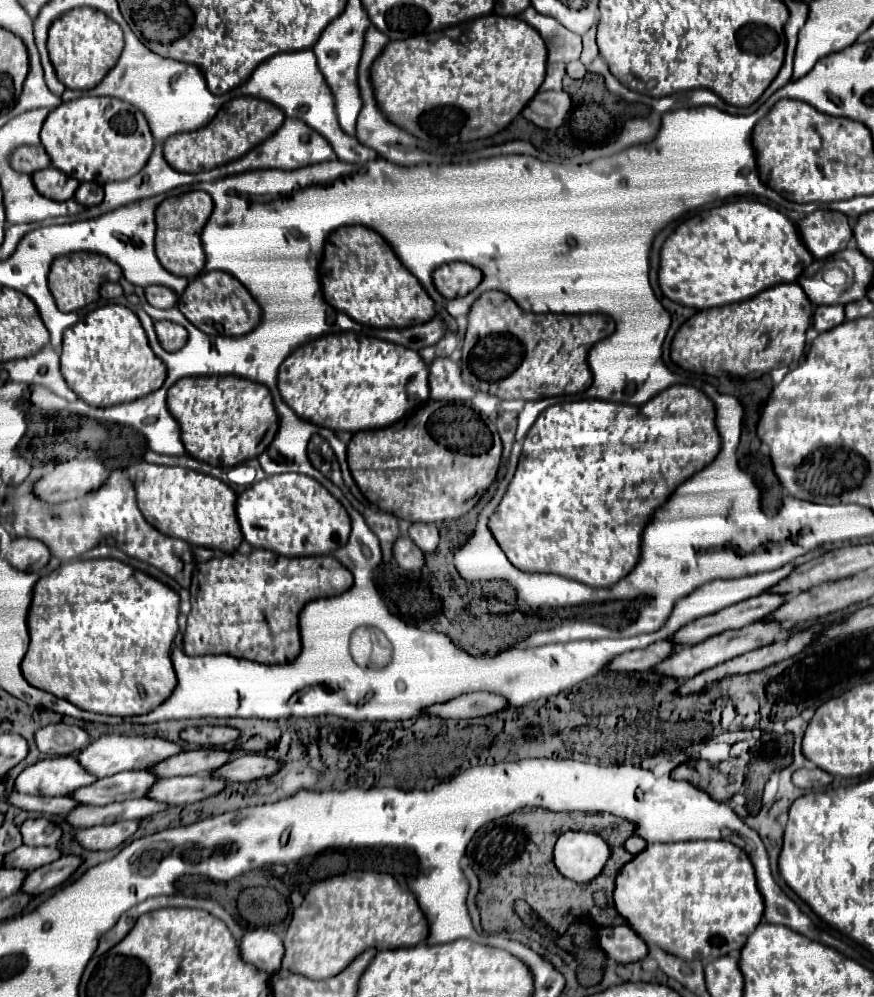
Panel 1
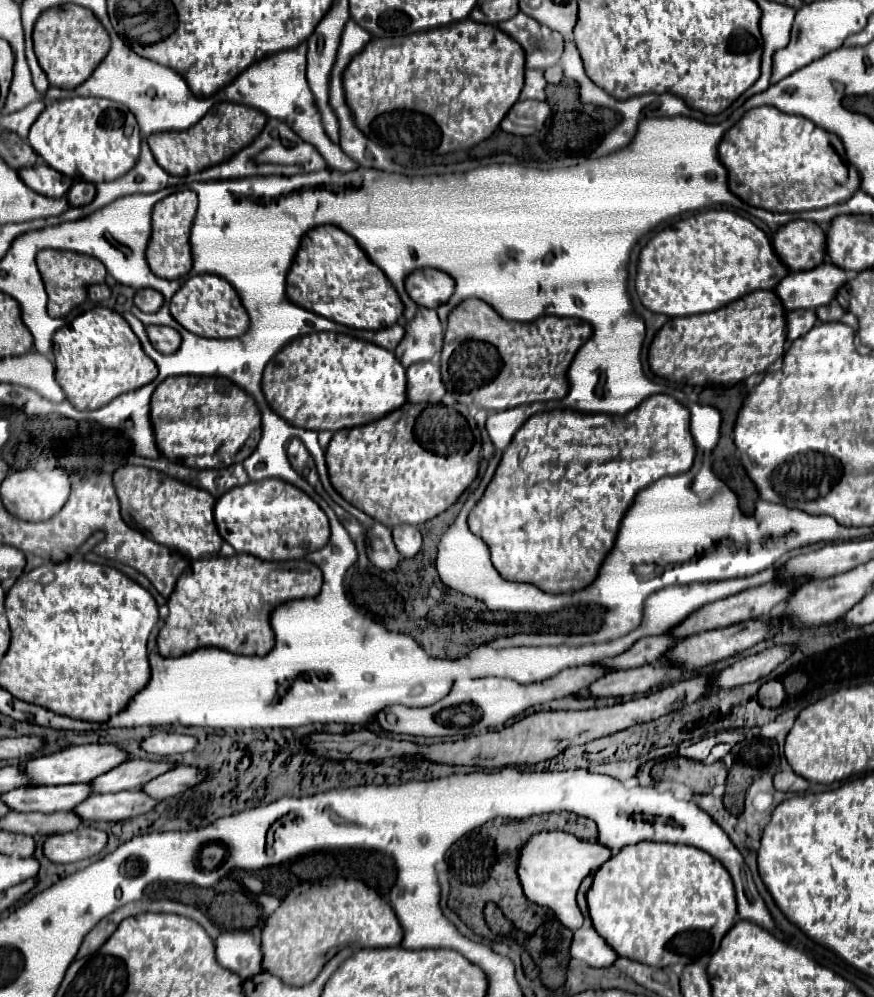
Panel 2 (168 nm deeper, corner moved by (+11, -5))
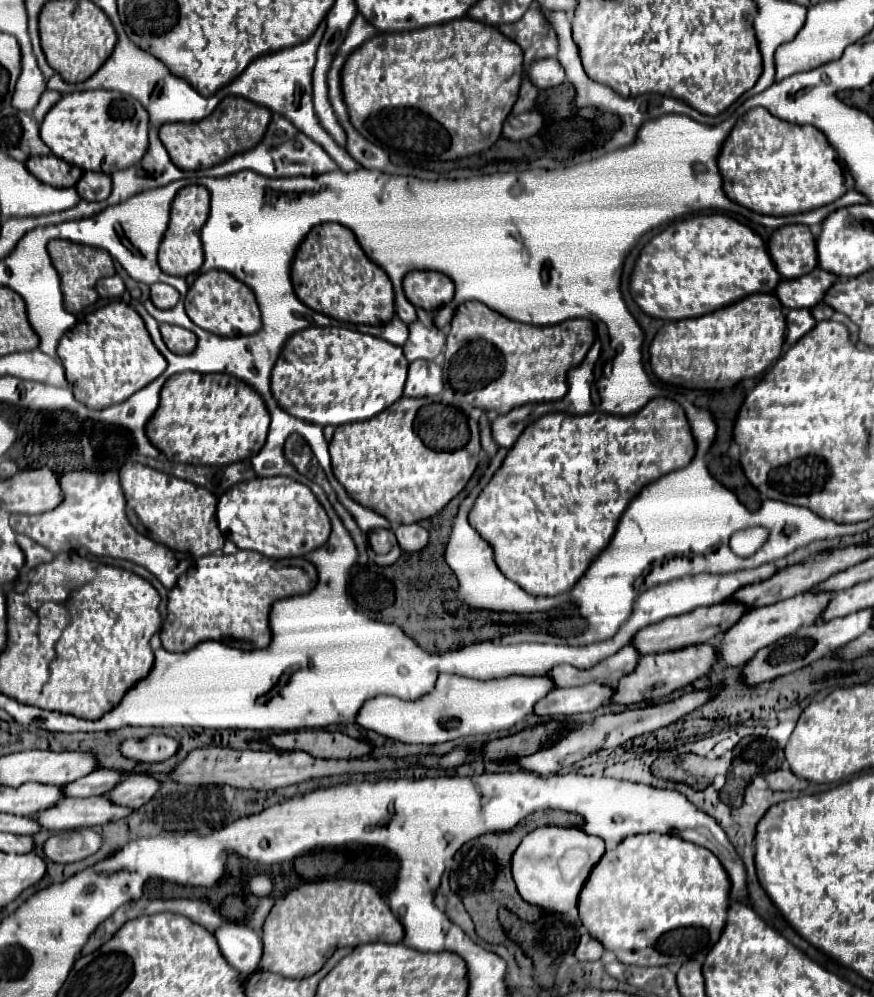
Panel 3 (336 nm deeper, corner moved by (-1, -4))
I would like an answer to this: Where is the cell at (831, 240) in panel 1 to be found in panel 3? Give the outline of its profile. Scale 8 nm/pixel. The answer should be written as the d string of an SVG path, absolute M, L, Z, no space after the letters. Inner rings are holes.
M783 225L771 235L769 253L781 277L801 277L817 267L817 249L813 249L813 237L815 235L807 225Z

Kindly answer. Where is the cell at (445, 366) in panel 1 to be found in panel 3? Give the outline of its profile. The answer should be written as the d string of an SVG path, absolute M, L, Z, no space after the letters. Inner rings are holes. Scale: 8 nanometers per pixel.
M445 347L435 359L415 359L408 361L409 369L405 393L407 397L431 397L439 395L444 390L443 363Z

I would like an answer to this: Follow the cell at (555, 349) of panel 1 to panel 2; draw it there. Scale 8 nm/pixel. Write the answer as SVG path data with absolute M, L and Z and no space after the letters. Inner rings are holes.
M479 298L461 300L449 314L447 330L443 338L441 352L441 378L449 394L453 394L461 404L475 404L485 410L501 412L519 404L561 400L569 392L567 370L579 346L589 340L593 328L585 320L543 316L533 322L511 322L501 318L491 306Z

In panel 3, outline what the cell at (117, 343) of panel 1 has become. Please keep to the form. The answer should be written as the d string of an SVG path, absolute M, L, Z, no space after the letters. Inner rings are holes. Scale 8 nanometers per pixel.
M123 301L99 307L63 335L57 355L65 367L67 381L77 401L89 409L105 409L131 397L155 381L167 367L165 357L153 345L139 313Z

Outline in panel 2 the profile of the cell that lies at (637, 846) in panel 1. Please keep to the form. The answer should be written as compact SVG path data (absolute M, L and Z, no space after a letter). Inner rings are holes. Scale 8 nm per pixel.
M537 832L533 834L519 850L517 876L525 896L539 904L547 906L557 914L557 918L571 930L581 928L583 914L577 906L577 890L583 878L589 876L595 868L611 858L611 850L599 842L585 842L567 832Z

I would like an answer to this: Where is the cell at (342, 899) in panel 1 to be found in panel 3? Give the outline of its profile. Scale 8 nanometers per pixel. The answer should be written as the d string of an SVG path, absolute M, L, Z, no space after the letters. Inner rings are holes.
M331 879L305 883L277 901L263 925L263 959L259 969L281 973L289 979L311 977L317 973L337 947L363 943L401 943L405 929L387 903L369 883Z

